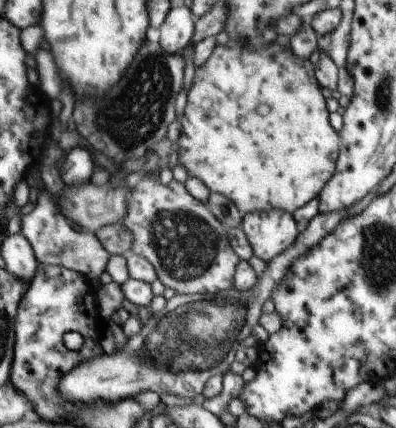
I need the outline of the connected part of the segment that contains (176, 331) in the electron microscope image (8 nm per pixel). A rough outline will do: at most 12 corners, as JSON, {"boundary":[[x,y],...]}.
{"boundary":[[316,213],[252,288],[175,294],[64,373],[68,402],[194,398],[222,376],[292,261],[346,217]]}

